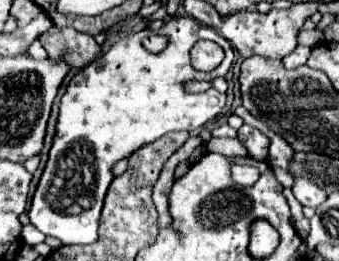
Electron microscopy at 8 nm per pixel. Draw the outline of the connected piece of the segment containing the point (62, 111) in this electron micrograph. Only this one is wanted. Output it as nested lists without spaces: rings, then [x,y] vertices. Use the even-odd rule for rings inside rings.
[[[177,17],[165,23],[157,33],[169,39],[167,47],[157,53],[161,57],[141,45],[141,39],[149,35],[149,31],[131,33],[69,81],[59,103],[57,133],[49,161],[29,209],[31,225],[43,235],[57,237],[63,245],[95,243],[103,199],[113,181],[113,163],[129,157],[135,149],[165,133],[199,129],[223,111],[227,103],[225,93],[217,89],[187,93],[185,83],[213,81],[215,77],[227,75],[235,57],[231,43],[213,27],[201,25],[193,17]],[[199,39],[213,39],[225,47],[223,63],[211,73],[195,71],[189,63],[189,49]]]

